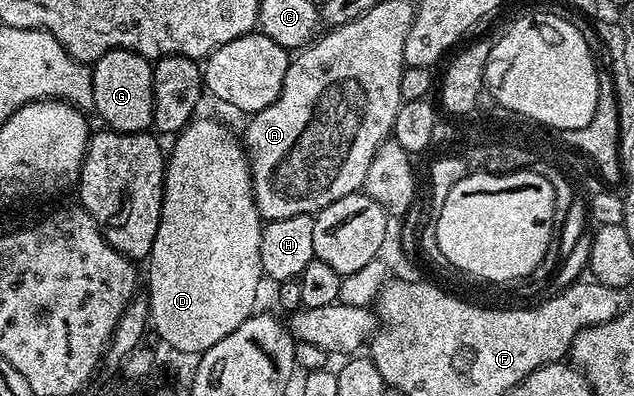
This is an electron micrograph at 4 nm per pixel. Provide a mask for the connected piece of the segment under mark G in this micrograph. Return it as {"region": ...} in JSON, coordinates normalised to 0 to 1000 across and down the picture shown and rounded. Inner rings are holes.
{"region":[[[180,124],[142,167],[147,199],[147,285],[162,303],[161,313],[185,336],[222,336],[240,323],[241,301],[241,199],[238,197],[240,157],[202,124]]]}

